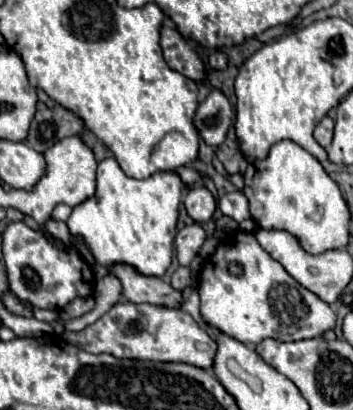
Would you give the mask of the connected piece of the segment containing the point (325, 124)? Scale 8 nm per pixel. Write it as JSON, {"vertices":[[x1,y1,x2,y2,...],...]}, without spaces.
{"vertices":[[324,116,324,118,318,122,316,130,314,130,314,138,316,138,316,142,318,142,320,146,328,148,330,142,332,142,332,134,334,134,334,120,328,118,328,116]]}

